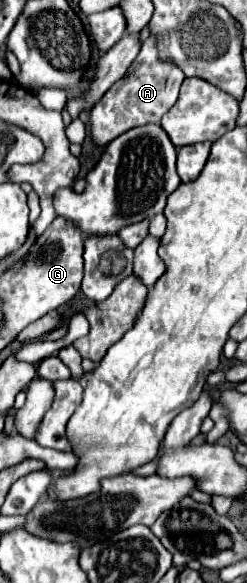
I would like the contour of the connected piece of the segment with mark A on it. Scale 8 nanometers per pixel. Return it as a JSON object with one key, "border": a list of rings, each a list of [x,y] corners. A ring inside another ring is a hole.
{"border":[[[150,35],[144,43],[142,49],[132,61],[128,73],[116,81],[108,93],[92,107],[90,121],[92,121],[92,137],[94,143],[98,145],[108,145],[116,135],[122,135],[128,129],[148,125],[148,123],[160,123],[162,115],[170,111],[170,107],[178,99],[178,89],[186,75],[182,69],[178,69],[170,61],[160,61],[158,57],[158,45],[156,45],[156,35]]]}

